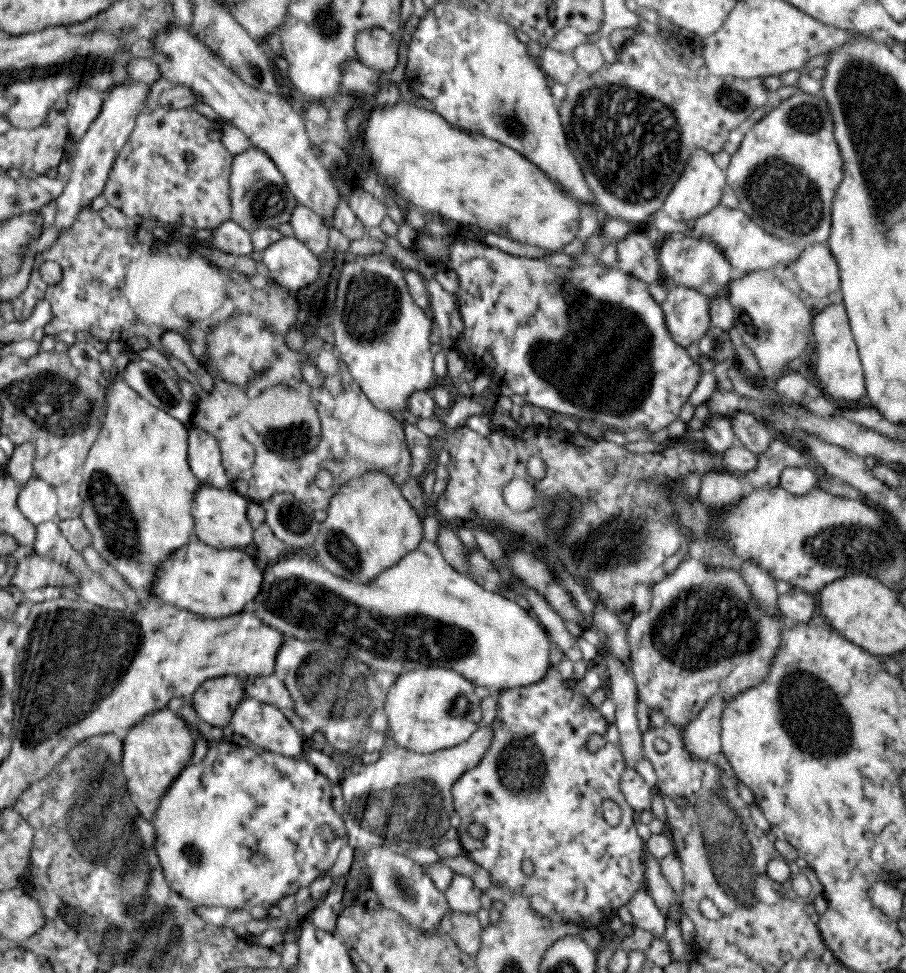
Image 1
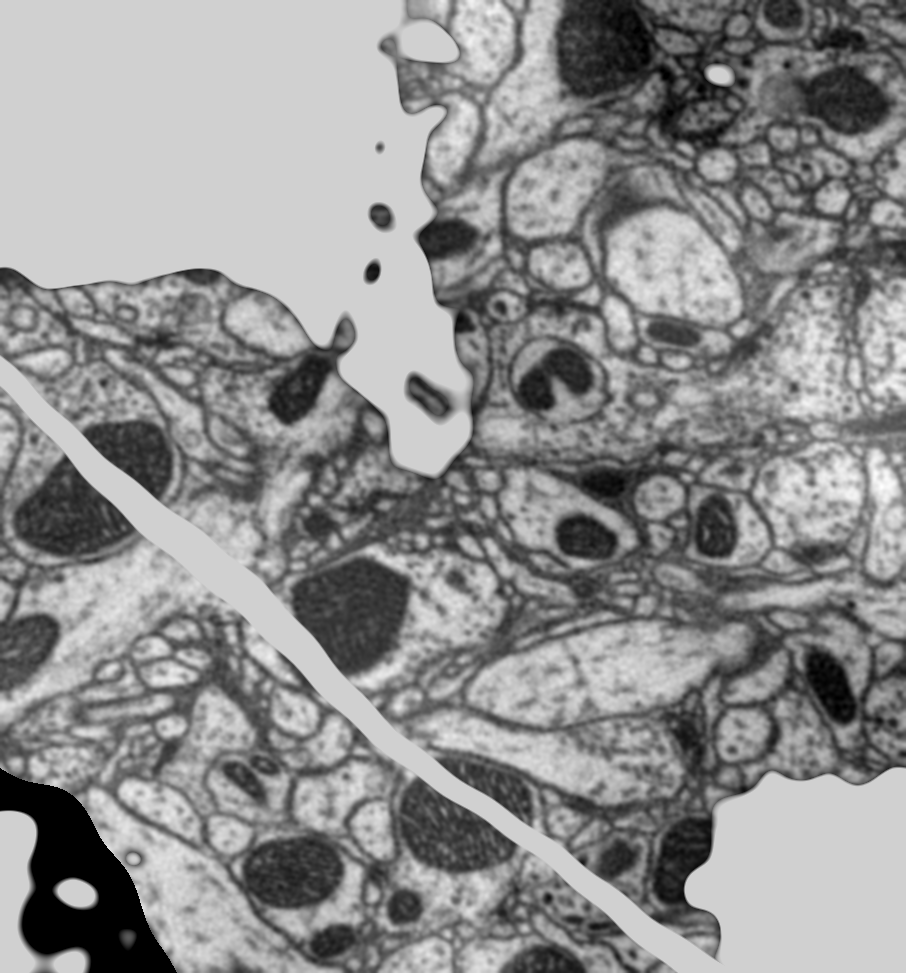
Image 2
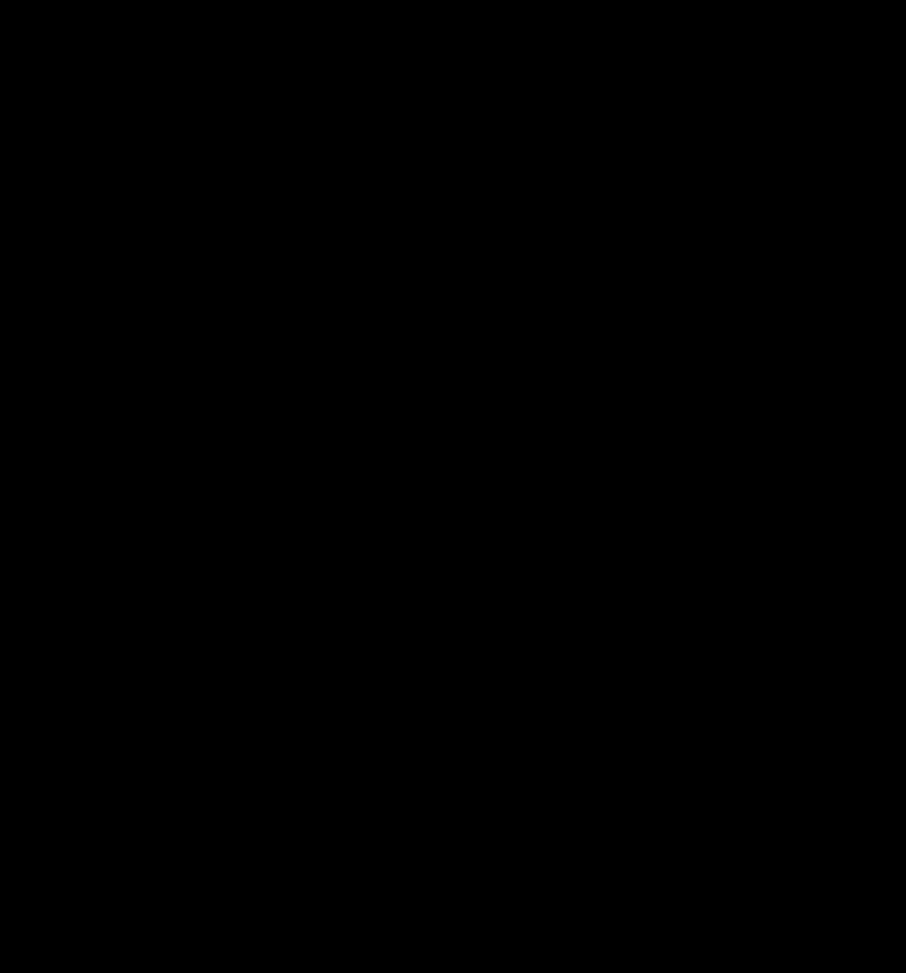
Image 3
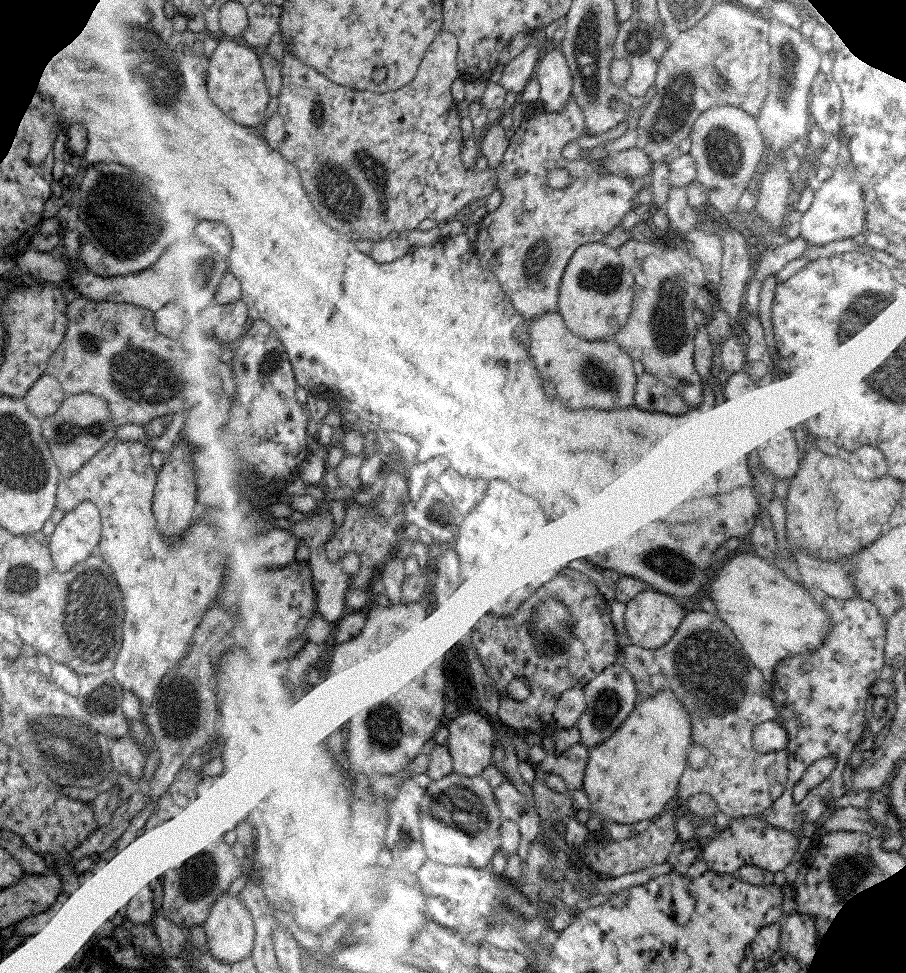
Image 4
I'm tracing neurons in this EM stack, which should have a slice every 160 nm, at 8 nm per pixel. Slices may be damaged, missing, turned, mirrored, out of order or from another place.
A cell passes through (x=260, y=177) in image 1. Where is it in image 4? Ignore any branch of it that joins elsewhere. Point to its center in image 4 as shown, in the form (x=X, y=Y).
(x=459, y=822)

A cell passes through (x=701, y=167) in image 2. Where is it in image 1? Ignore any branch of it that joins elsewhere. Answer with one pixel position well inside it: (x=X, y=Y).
(x=39, y=501)

